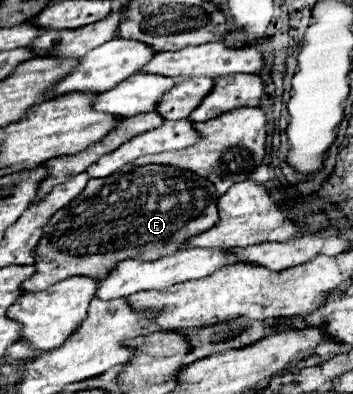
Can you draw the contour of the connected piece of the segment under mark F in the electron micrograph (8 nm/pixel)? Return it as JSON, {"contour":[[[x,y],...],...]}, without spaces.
{"contour":[[[168,165],[130,167],[102,179],[90,179],[84,193],[68,207],[56,211],[44,227],[42,239],[34,249],[36,273],[20,289],[24,293],[44,291],[76,275],[100,279],[106,277],[116,261],[156,261],[172,255],[190,237],[208,231],[218,221],[216,199],[218,193],[210,181]]]}

